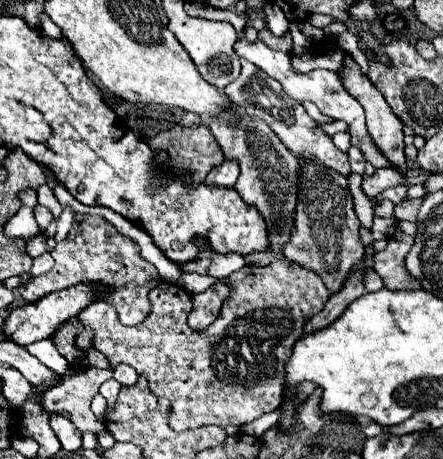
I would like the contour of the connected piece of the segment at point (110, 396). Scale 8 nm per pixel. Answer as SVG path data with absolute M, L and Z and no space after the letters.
M114 378L105 381L99 388L99 393L106 399L105 412L102 414L102 418L105 418L107 412L113 410L113 406L117 401L119 391L122 385L117 382Z

